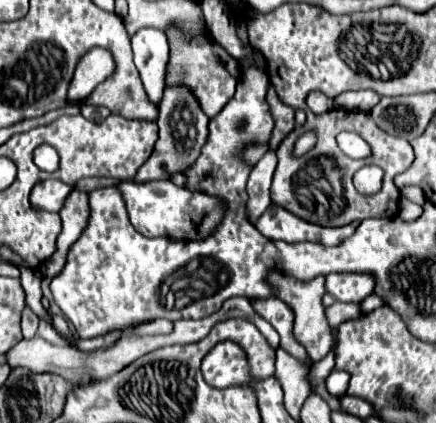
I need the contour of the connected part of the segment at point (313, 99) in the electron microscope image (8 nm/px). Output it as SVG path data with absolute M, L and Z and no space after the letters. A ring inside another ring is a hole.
M313 91L308 94L306 103L311 109L314 108L317 113L322 112L322 106L325 104L325 111L331 110L334 107L334 100L326 97L324 94L318 91Z

